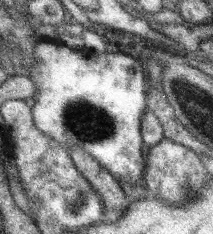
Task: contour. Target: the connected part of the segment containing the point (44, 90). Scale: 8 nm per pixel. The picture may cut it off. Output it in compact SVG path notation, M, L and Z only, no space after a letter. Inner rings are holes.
M39 40L36 45L35 50L35 64L33 68L26 73L27 76L37 85L37 94L33 96L34 106L32 107L33 121L36 122L37 129L41 129L45 135L55 139L57 143L61 143L61 147L69 150L69 147L73 145L83 148L83 151L93 155L96 161L99 161L105 169L113 175L117 180L122 179L127 183L139 184L137 180L141 178L143 174L143 168L145 168L145 158L143 158L143 130L141 130L141 118L144 118L145 110L147 110L147 100L146 91L147 83L145 78L147 77L147 70L144 69L141 64L131 55L127 55L121 51L117 53L95 53L95 51L90 49L90 46L85 46L84 48L73 49L67 48L67 45L61 44L51 44L51 41Z

